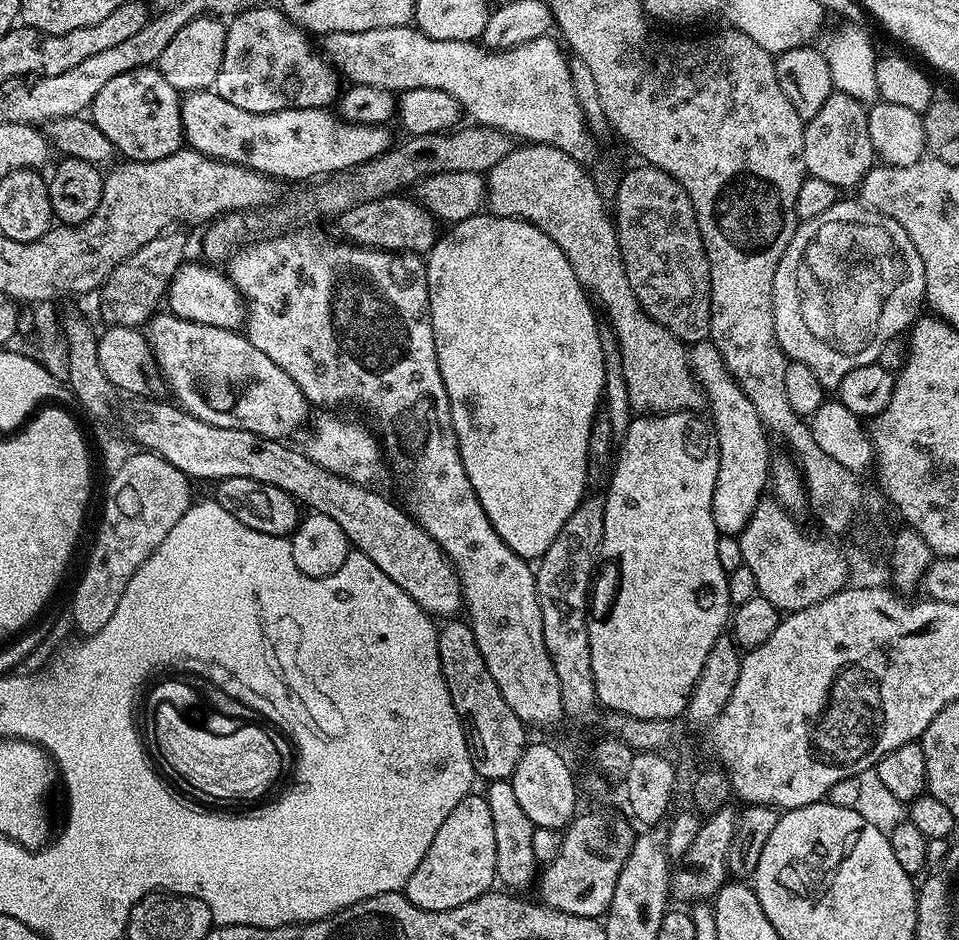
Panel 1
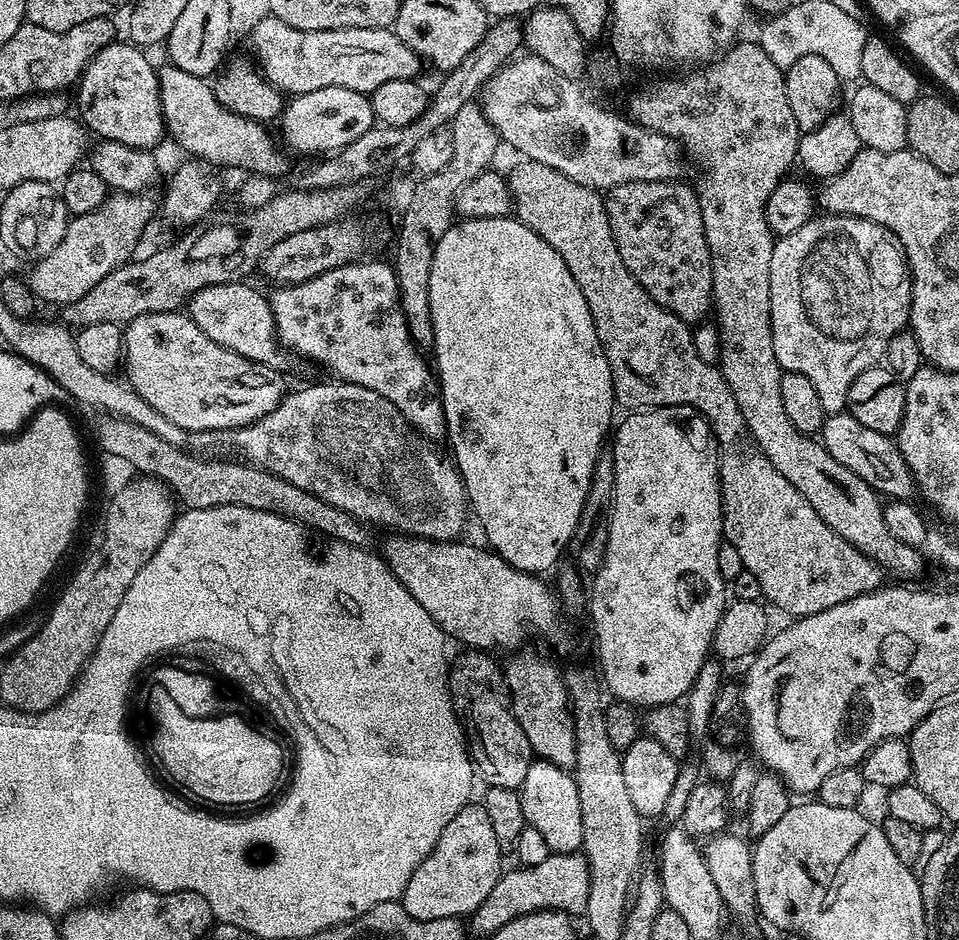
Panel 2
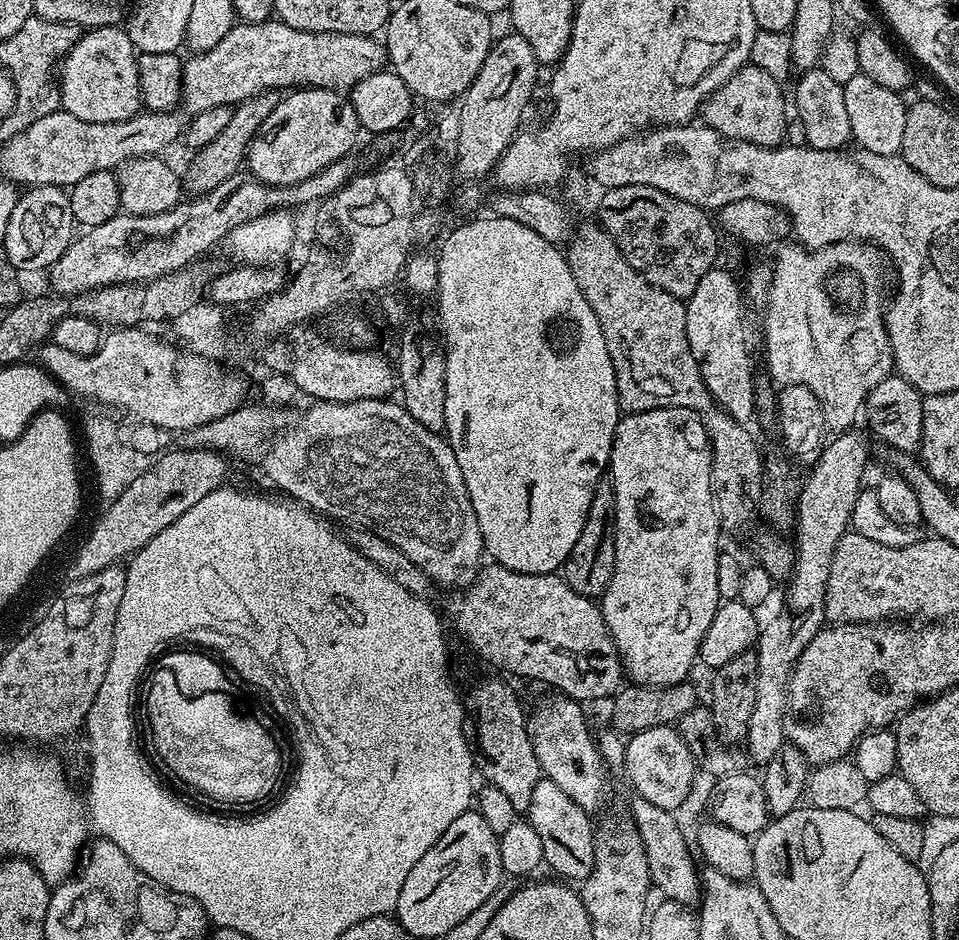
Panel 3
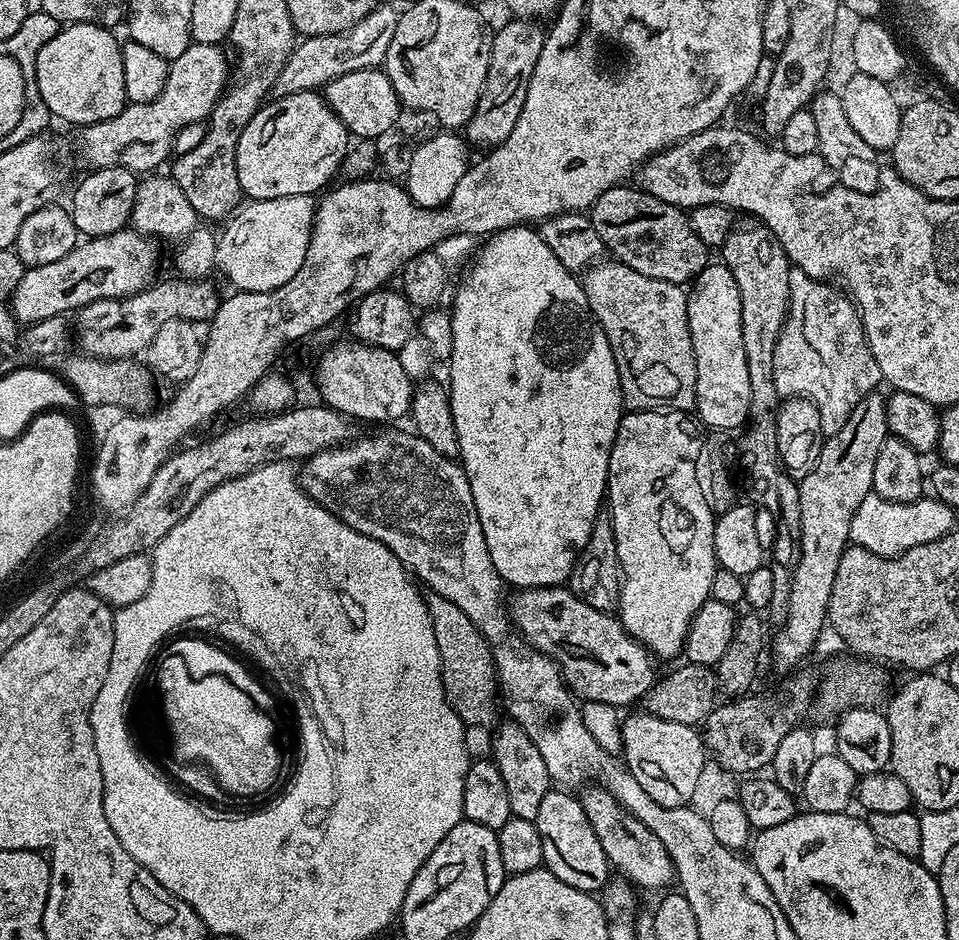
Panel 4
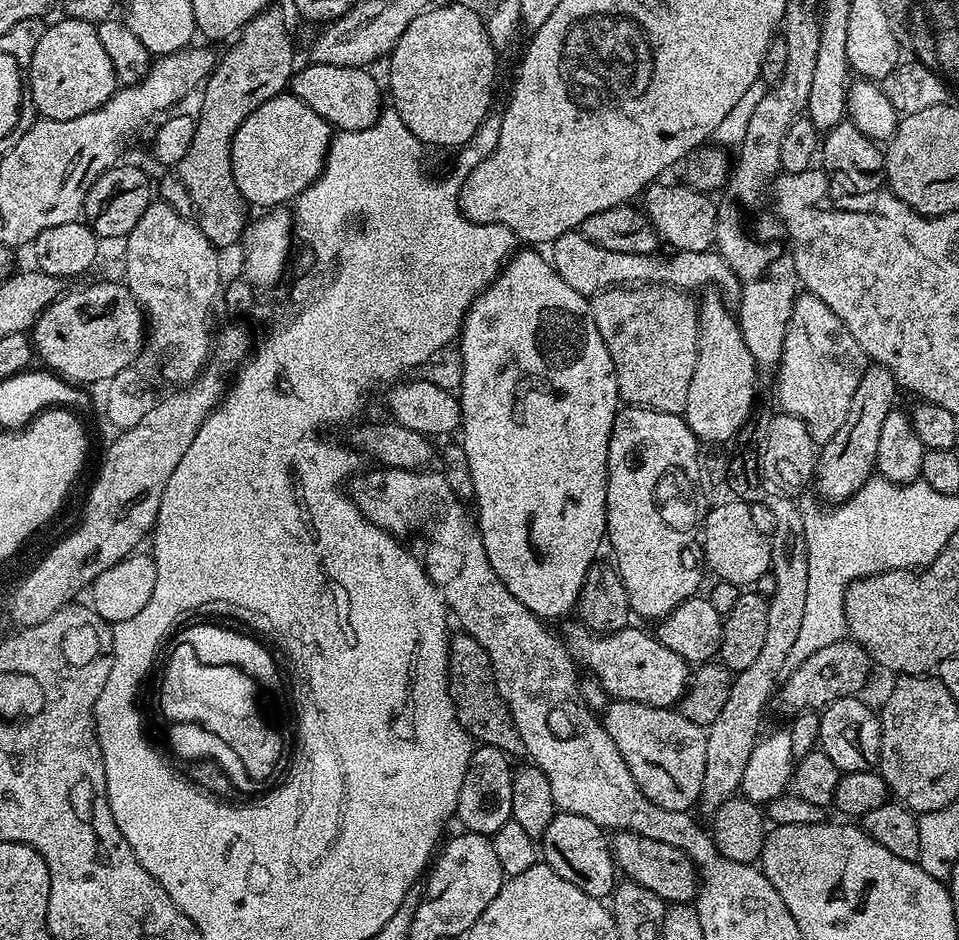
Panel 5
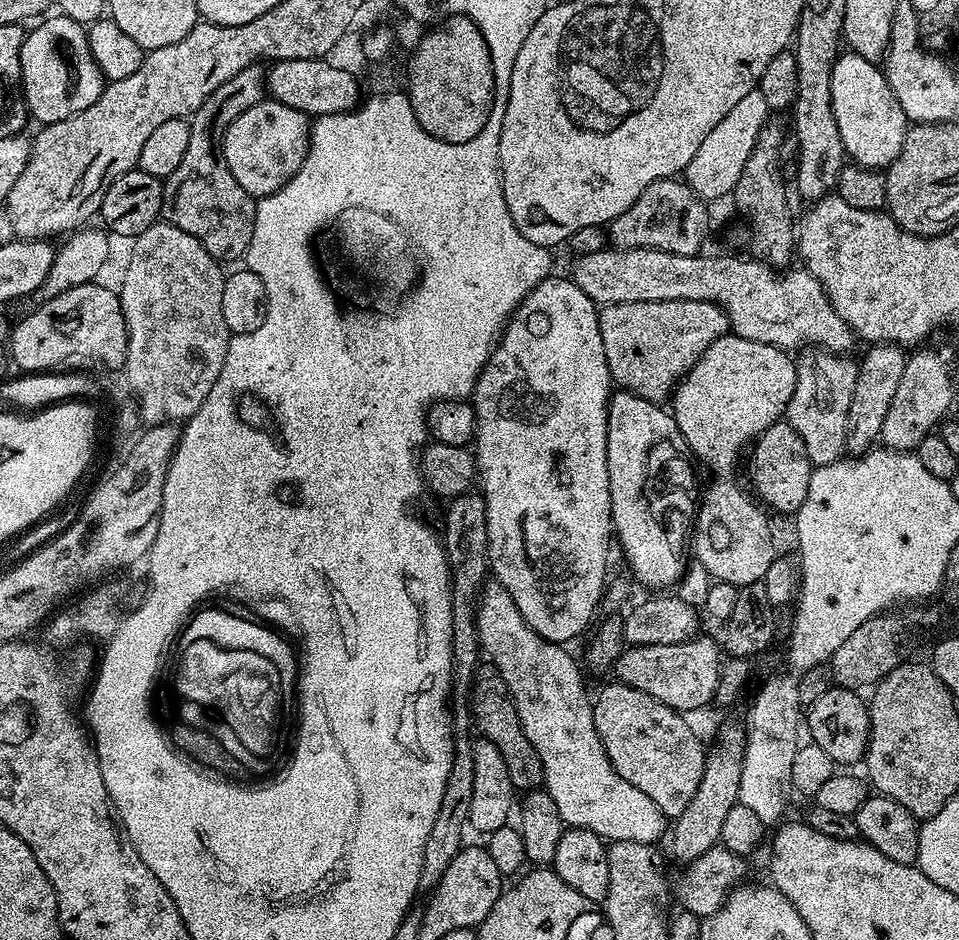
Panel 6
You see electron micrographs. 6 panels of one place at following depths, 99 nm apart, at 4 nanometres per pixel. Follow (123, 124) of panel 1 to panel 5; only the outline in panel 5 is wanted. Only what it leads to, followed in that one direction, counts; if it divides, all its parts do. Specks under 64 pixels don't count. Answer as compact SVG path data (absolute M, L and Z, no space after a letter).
M63 19L45 27L42 38L38 38L38 46L34 46L32 61L26 66L26 88L30 93L31 103L45 120L65 120L90 114L90 110L101 108L116 93L118 87L114 66L110 66L110 58L98 38L96 25L85 20Z

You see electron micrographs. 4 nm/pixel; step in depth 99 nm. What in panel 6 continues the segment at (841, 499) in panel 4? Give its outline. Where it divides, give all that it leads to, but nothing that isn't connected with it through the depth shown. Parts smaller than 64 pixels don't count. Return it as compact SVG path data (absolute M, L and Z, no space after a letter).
M873 344L867 350L864 357L859 357L858 382L854 382L854 398L850 398L846 448L849 453L856 452L852 454L863 454L879 441L882 421L890 410L890 402L908 361L905 349L899 344Z

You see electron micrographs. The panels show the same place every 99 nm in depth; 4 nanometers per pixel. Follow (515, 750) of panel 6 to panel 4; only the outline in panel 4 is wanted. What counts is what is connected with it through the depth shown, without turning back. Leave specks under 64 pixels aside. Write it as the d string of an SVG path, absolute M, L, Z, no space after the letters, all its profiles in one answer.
M429 591L422 602L428 607L428 622L434 630L436 654L440 656L440 673L444 679L448 705L469 729L491 729L497 723L496 704L498 708L498 681L492 647L478 626L474 626L474 622L470 622L466 613L459 606L454 606L450 598L442 598L442 594Z

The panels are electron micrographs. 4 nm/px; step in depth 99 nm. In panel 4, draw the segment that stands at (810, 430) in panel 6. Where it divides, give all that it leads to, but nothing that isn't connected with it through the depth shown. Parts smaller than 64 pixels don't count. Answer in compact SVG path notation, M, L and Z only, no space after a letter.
M793 270L790 274L788 317L778 338L778 346L774 346L774 383L778 386L778 394L782 398L803 396L813 400L818 406L818 418L822 418L825 437L838 434L838 430L846 426L854 406L882 384L878 362L874 362L874 354L870 354L868 349L856 305L843 291L836 292L836 286L832 282L812 280L805 272Z

